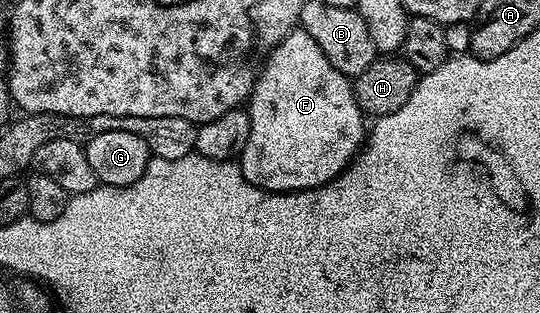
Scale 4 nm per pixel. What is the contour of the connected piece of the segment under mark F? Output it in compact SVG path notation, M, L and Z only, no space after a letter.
M301 28L292 30L291 34L282 38L268 54L271 55L268 56L263 71L257 74L253 82L249 99L249 113L251 115L249 140L245 140L245 148L243 153L239 155L237 164L243 169L245 180L249 180L249 184L262 190L271 190L274 194L290 194L293 190L314 190L316 186L323 186L326 182L335 179L347 167L347 163L355 157L360 147L364 145L365 126L363 130L363 121L365 121L365 115L359 109L355 99L355 87L352 79L348 78L346 74L337 72L337 68L333 68L333 64L329 64L329 60L325 60L325 52L321 52L321 48L317 48L317 44L313 41L313 36L309 36L309 32L305 32Z

